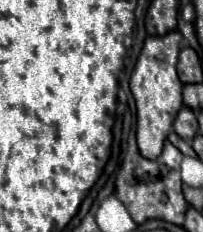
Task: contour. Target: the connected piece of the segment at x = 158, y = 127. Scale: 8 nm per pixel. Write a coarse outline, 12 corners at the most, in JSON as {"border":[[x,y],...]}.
{"border":[[148,35],[130,77],[138,149],[160,155],[182,107],[182,35]]}

